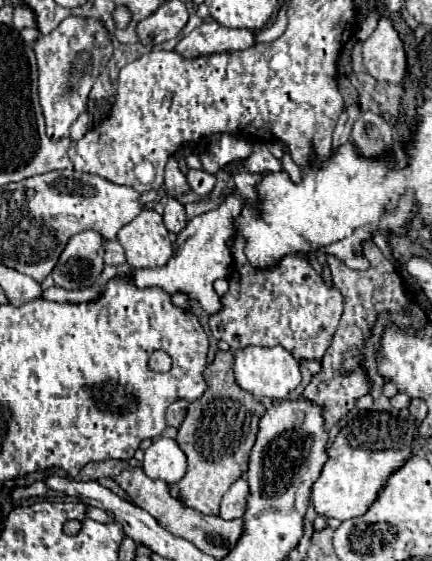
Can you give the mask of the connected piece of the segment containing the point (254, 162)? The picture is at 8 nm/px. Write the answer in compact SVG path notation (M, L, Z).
M256 144L254 146L254 152L248 160L244 160L244 170L248 172L280 172L282 170L282 162L276 160L268 150L266 150L266 144Z

